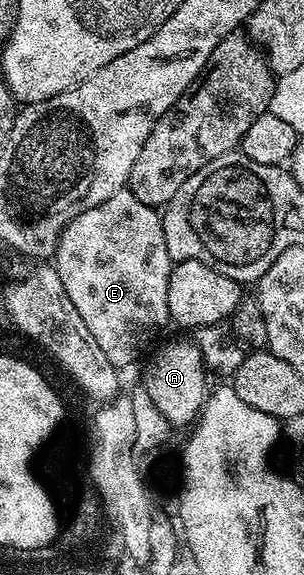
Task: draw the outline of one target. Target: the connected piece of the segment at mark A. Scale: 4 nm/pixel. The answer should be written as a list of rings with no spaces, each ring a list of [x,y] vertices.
[[[187,338],[171,340],[151,354],[152,352],[148,355],[150,358],[145,366],[141,388],[154,401],[155,408],[163,414],[170,427],[192,425],[207,397],[207,389],[205,390],[207,371],[202,354],[197,346]]]

